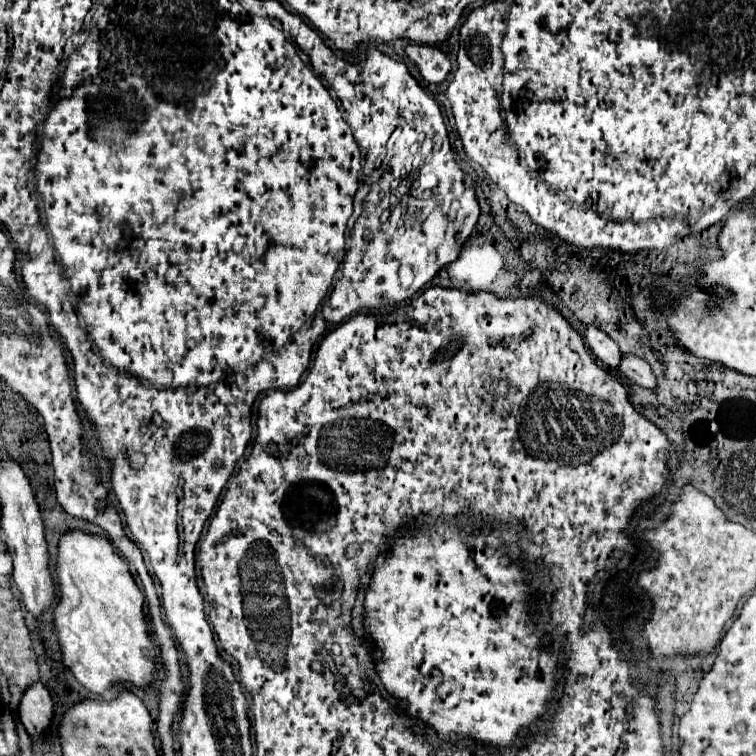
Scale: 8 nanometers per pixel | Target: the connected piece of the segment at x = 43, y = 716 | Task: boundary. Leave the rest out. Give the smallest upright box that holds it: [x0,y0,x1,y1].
[18,683,54,739]

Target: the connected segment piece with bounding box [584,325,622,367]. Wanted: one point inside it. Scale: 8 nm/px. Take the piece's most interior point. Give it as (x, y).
(603, 348)

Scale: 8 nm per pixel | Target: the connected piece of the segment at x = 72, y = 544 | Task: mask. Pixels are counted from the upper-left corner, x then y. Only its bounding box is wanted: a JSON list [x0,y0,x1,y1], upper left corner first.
[52,529,154,695]

